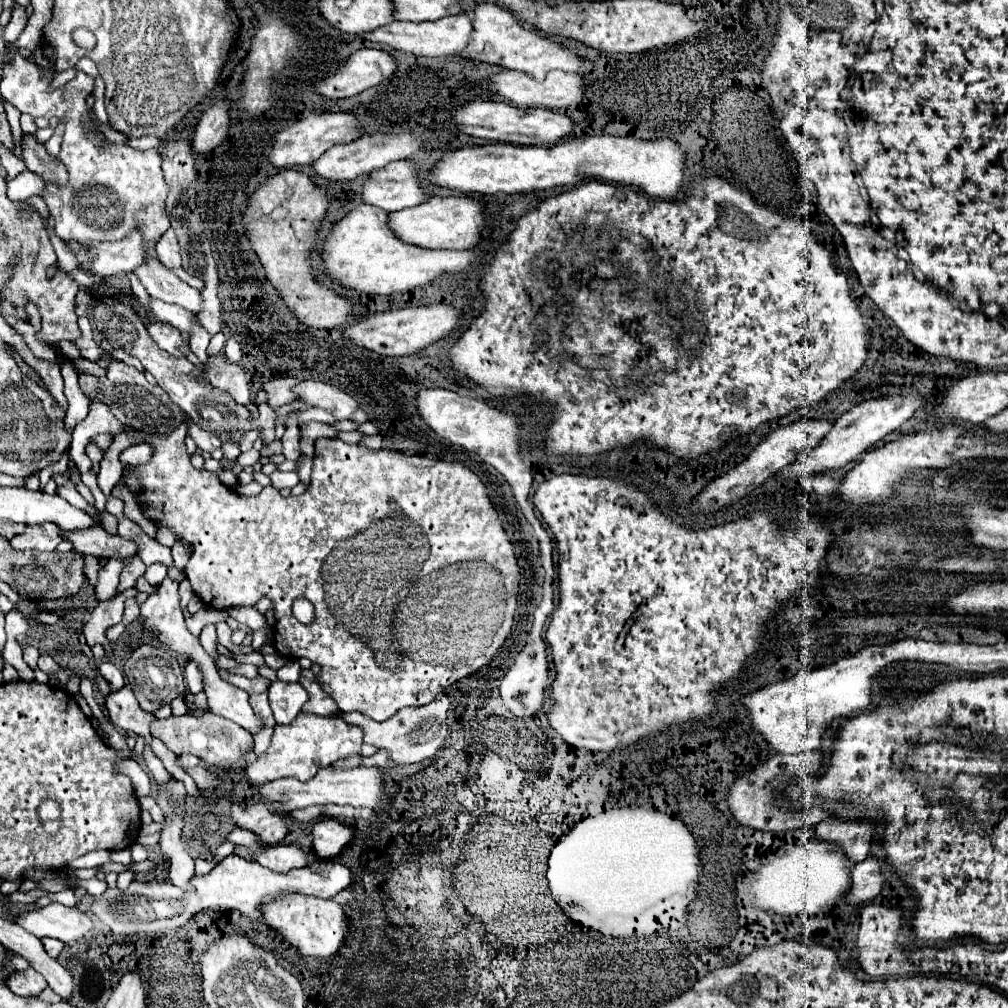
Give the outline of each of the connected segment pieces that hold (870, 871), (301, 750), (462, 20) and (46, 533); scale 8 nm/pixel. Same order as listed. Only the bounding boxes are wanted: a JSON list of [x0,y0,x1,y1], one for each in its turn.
[[846,857,884,905],[242,713,362,783],[362,11,472,57],[12,523,62,551]]

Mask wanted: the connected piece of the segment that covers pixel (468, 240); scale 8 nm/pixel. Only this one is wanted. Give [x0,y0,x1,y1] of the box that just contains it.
[388,197,484,251]

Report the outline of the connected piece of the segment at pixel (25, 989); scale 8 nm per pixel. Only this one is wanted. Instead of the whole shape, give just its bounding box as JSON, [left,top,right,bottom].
[8,967,48,997]

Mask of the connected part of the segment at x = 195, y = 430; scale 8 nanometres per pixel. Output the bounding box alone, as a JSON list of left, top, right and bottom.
[188,423,222,453]

